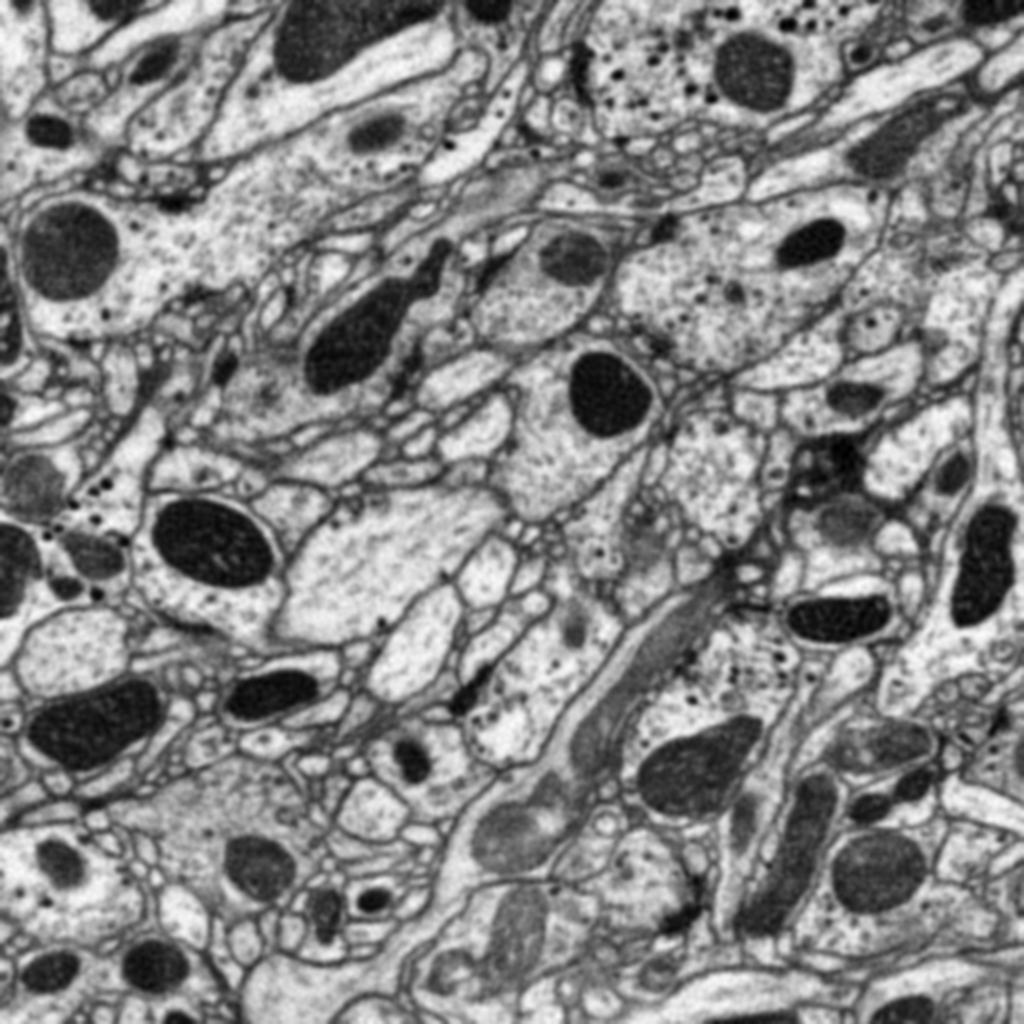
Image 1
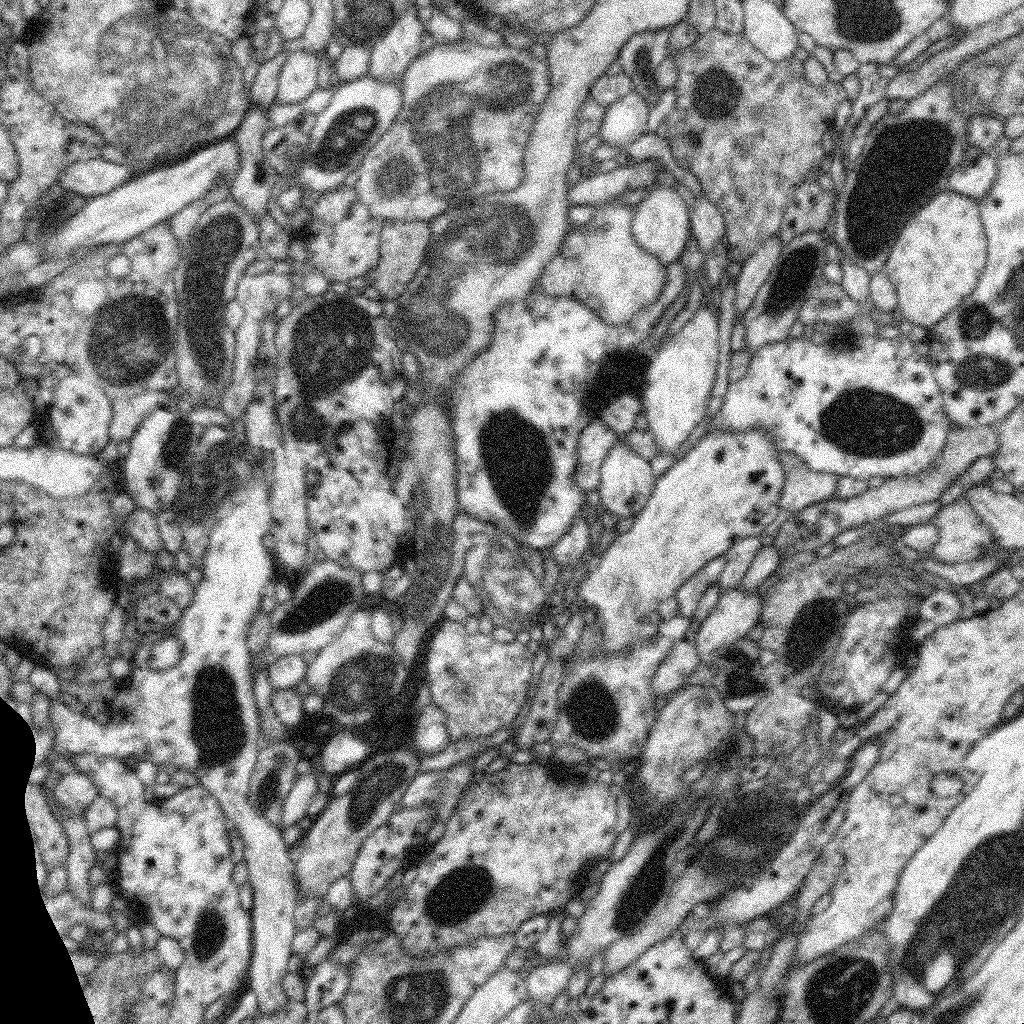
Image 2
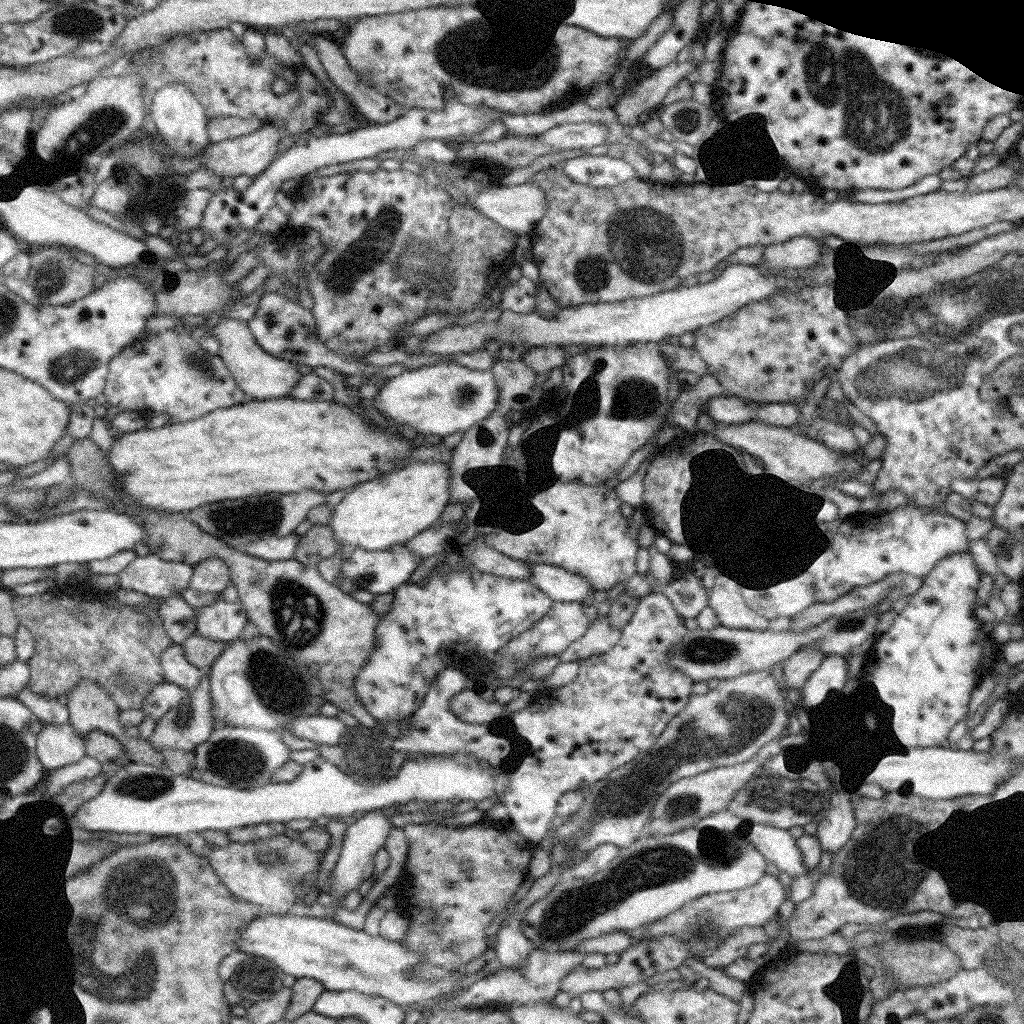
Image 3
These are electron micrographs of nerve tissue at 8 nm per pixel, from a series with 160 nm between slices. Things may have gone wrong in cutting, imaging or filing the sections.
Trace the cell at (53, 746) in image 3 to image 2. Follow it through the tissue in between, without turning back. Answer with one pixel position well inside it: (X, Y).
(763, 25)

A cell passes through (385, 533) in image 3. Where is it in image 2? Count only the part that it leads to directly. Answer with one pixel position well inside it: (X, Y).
(679, 383)

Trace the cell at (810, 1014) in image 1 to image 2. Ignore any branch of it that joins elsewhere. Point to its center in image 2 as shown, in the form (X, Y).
(92, 177)

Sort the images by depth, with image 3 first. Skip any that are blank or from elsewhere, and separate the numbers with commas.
3, 1, 2

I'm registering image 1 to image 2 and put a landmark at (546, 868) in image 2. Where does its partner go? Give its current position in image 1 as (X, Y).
(697, 251)

